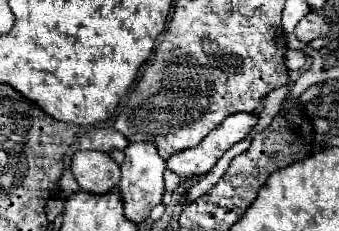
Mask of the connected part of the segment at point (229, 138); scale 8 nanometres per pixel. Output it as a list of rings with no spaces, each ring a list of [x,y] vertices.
[[[239,112],[227,116],[227,120],[221,122],[215,130],[211,130],[201,144],[173,154],[167,160],[167,168],[179,174],[181,178],[205,176],[233,144],[249,136],[249,132],[257,126],[257,122],[259,116],[255,114]]]

